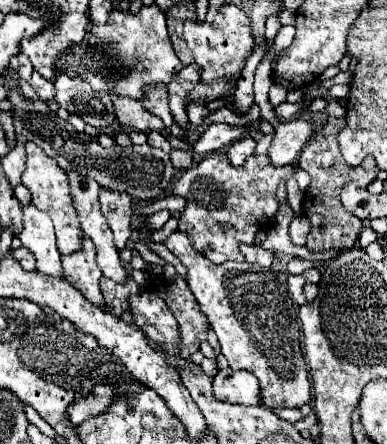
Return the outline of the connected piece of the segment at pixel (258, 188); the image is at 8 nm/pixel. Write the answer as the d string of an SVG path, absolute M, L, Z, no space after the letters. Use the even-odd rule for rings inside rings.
M213 153L171 183L171 195L187 201L179 217L179 231L185 231L197 251L215 263L245 261L239 245L253 245L257 233L275 221L275 191L291 175L293 165L275 167L267 155L251 155L241 167L235 167L225 153Z

